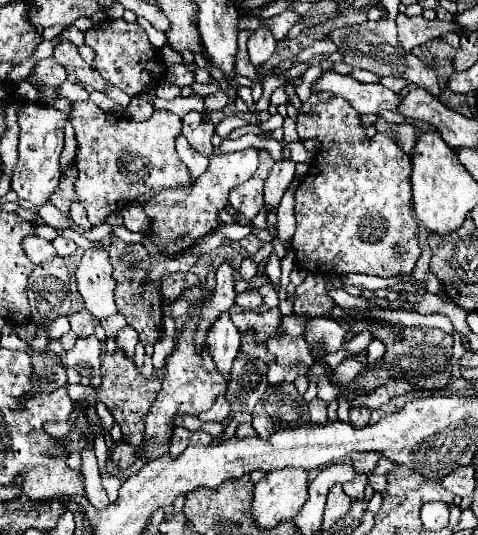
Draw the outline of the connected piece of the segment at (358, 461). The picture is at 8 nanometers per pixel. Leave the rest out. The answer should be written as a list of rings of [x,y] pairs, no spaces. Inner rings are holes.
[[[356,452],[356,454],[350,454],[350,460],[356,466],[356,470],[360,470],[360,474],[366,474],[368,470],[376,468],[380,454],[376,454],[376,452]]]

